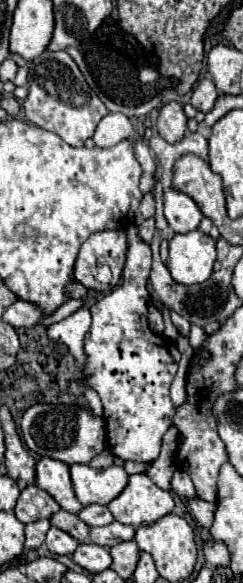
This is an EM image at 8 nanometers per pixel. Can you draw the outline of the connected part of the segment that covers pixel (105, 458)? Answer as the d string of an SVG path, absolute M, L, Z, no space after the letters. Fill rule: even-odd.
M103 450L99 456L95 456L95 460L89 462L89 466L91 468L109 468L109 466L113 466L113 460L115 460L113 452L111 450Z

